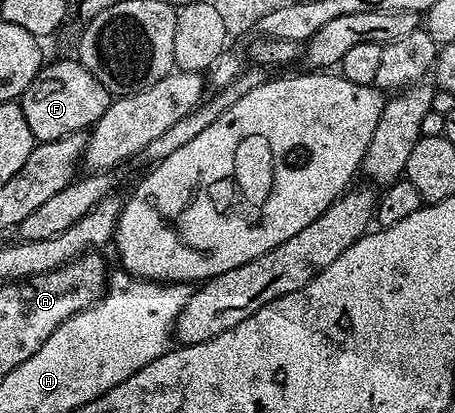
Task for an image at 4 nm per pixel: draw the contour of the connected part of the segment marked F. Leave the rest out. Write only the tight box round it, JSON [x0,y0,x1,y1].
[18,59,113,142]

